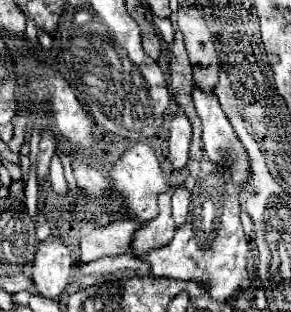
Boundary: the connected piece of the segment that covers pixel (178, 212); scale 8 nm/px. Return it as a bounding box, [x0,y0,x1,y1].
[173,186,191,226]

